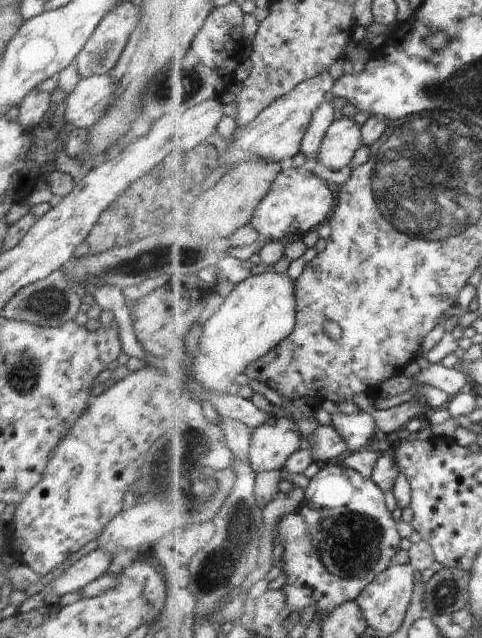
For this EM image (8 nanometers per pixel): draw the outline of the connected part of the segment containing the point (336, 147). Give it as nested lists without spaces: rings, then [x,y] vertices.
[[[355,117],[337,120],[328,129],[319,160],[334,170],[349,167],[357,155],[357,149],[366,145],[363,126]]]

